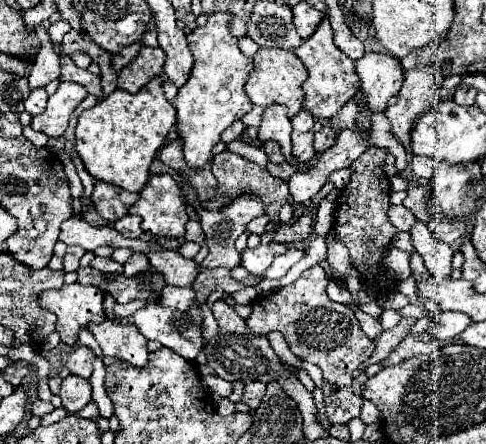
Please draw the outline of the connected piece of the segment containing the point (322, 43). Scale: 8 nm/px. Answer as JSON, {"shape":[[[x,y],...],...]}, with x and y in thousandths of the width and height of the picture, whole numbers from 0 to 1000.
{"shape":[[[669,38],[652,61],[652,70],[636,88],[628,88],[623,101],[611,106],[603,119],[619,133],[619,142],[636,160],[636,173],[623,187],[628,245],[636,245],[636,255],[648,268],[681,268],[735,209],[735,200],[743,196],[743,182],[730,164],[730,142],[718,128],[710,128],[685,97],[685,65],[677,56],[677,43]]]}

